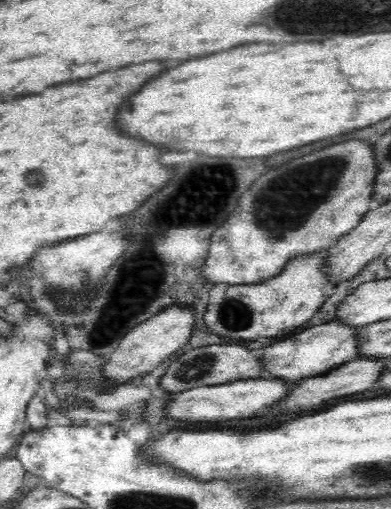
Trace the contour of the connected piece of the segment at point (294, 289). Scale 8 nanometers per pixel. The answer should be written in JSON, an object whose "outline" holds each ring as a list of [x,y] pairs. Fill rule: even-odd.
{"outline":[[[327,246],[319,252],[297,256],[269,280],[230,286],[225,298],[221,298],[217,304],[207,306],[204,322],[209,333],[234,341],[249,342],[259,338],[273,338],[301,328],[319,312],[319,308],[331,294],[331,280],[322,270],[324,256],[330,248],[331,246]]]}

